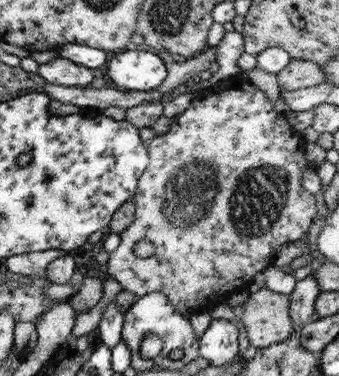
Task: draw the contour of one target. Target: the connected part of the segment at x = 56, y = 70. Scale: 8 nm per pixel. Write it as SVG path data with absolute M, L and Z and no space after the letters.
M57 57L40 64L37 74L41 81L60 86L88 86L94 82L94 69L72 62L69 58Z

